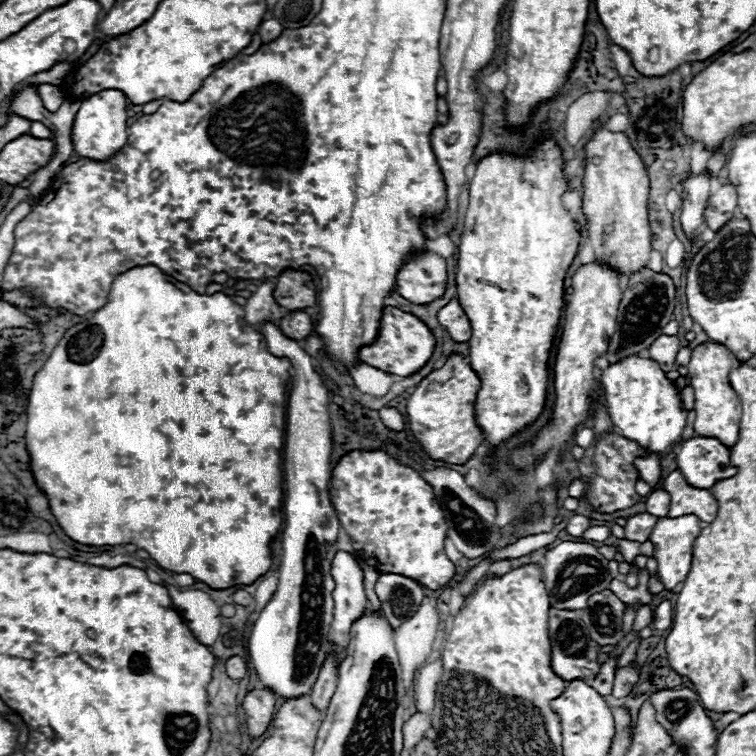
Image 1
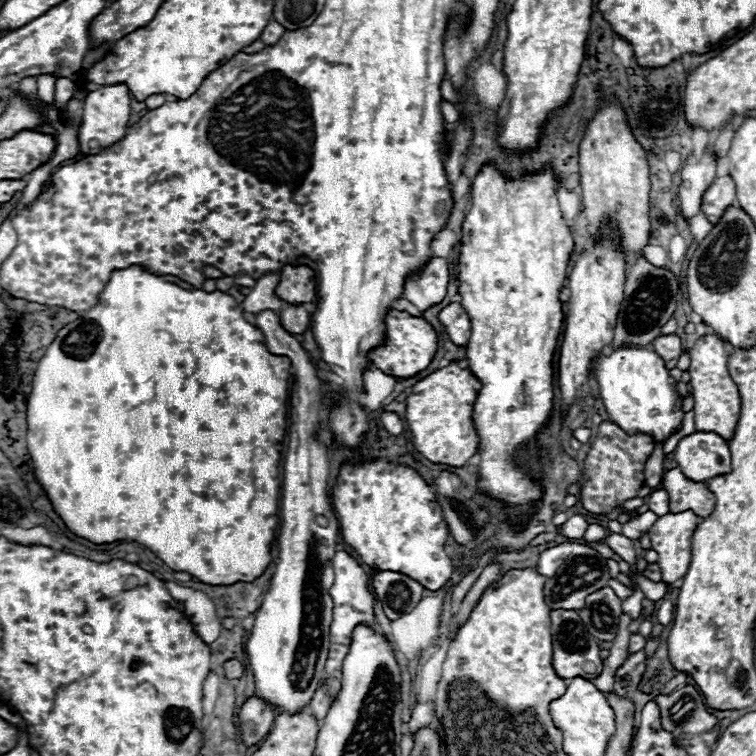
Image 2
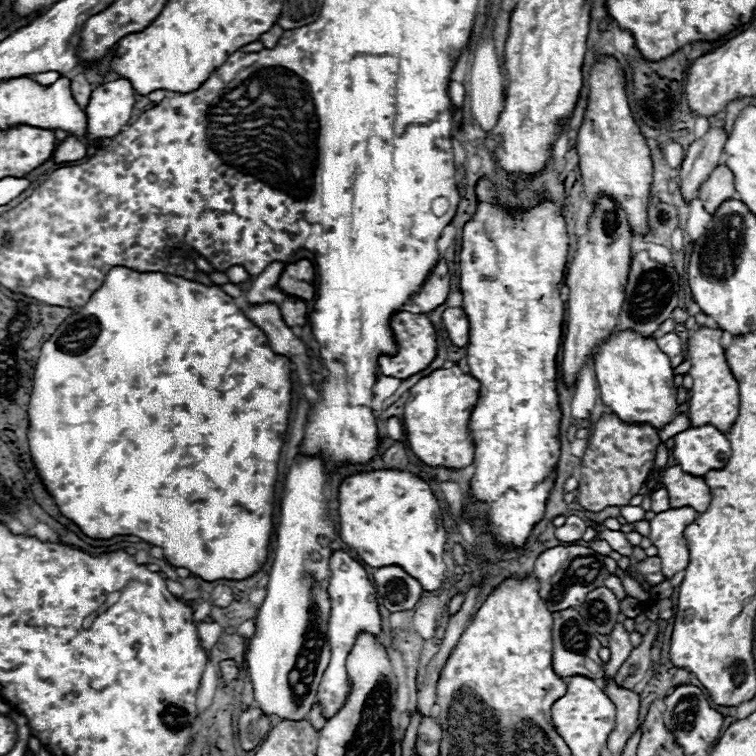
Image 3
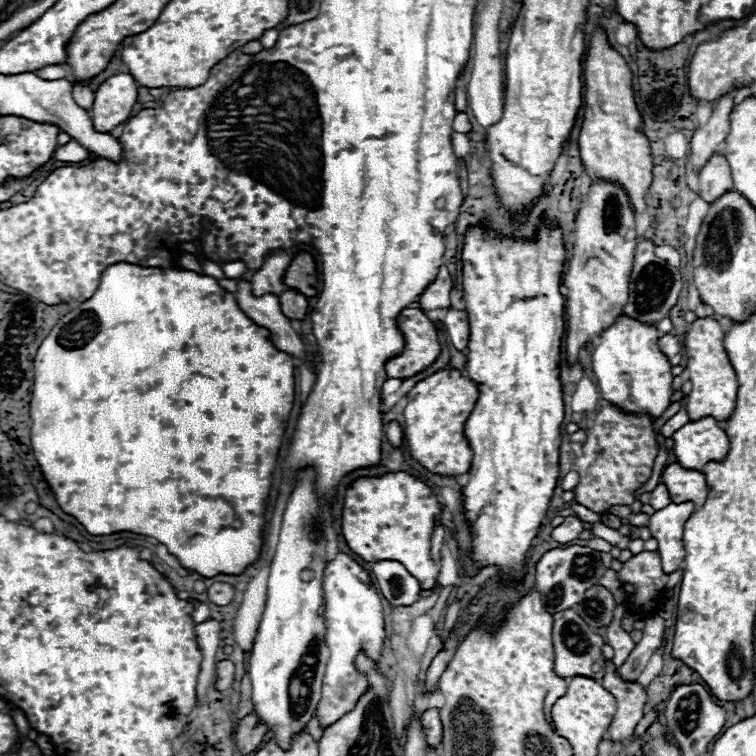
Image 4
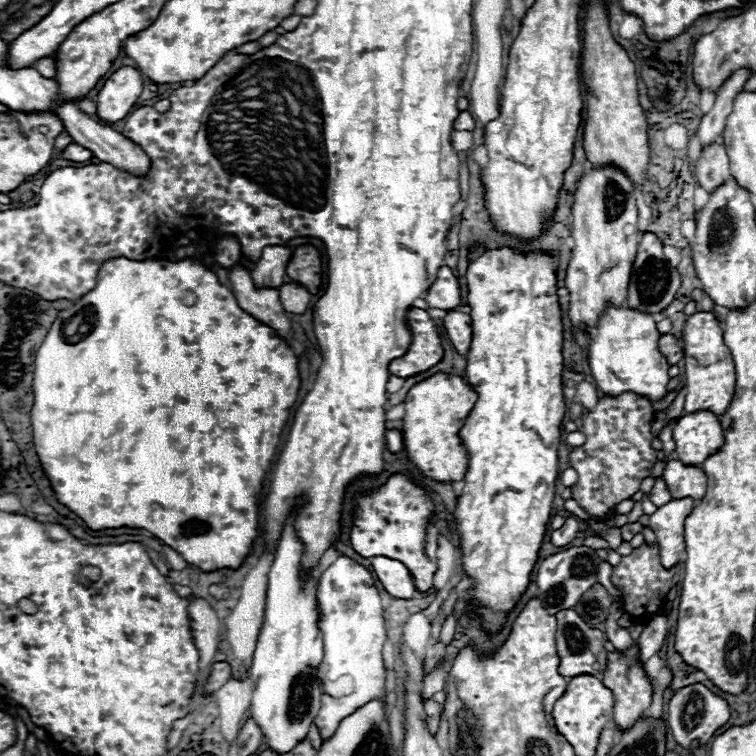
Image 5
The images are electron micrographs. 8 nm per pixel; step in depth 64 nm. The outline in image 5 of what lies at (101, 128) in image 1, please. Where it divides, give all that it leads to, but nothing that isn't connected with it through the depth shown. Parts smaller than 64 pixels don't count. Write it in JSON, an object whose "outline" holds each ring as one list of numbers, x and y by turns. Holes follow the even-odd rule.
{"outline":[[122,66,116,70,98,92,98,118,104,122,118,122,128,116,142,88,142,74,136,66]]}

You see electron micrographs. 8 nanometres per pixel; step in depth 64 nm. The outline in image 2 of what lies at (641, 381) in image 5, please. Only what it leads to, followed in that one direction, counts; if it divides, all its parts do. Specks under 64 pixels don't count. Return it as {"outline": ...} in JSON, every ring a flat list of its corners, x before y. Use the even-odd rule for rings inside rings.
{"outline":[[620,346,610,354,602,354,594,376,610,420,620,424,626,432,646,432,652,434,656,442,666,442,680,426,684,412,680,410,678,392,674,382,670,382,670,370,652,348]]}

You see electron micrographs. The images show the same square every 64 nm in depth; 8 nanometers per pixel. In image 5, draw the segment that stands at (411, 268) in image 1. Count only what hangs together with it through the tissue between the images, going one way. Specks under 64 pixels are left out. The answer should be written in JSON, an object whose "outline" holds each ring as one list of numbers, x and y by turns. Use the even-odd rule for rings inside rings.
{"outline":[[442,266,438,270,438,278,430,286,430,290,426,294,426,302,432,308,440,308,440,310,456,310,456,306,462,304,460,282,448,266]]}

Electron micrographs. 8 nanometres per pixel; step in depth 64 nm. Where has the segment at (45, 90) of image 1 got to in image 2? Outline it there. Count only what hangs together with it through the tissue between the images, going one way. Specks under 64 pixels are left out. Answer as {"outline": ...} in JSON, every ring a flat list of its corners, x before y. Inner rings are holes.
{"outline":[[40,74,36,82,38,82,38,96,40,96,44,102,52,100,52,94,54,94,54,82,56,82,56,78,54,78,52,74]]}

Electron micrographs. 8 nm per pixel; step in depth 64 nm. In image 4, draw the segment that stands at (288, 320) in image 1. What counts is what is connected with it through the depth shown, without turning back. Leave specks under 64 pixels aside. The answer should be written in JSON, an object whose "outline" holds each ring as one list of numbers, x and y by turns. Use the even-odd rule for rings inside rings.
{"outline":[[286,288,280,294,280,306,282,306,282,312,290,320,294,320,294,318,302,320,308,314,308,298,304,294,300,294,298,290,292,290,292,288]]}

